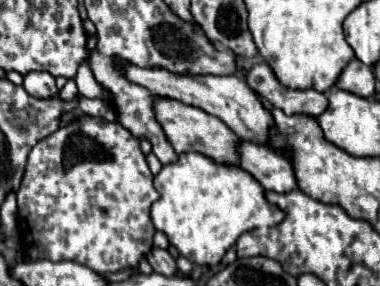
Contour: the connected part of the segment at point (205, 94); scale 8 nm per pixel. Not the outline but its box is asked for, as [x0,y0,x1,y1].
[114,58,272,144]

